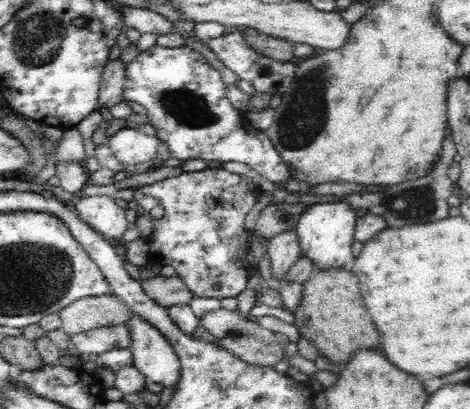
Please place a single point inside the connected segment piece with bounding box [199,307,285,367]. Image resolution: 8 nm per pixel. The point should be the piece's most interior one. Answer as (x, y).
(248, 341)

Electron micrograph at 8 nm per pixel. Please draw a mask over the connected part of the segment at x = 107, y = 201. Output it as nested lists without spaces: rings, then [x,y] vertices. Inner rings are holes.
[[[88,196],[80,198],[74,205],[78,210],[78,218],[88,224],[106,240],[122,245],[124,232],[128,230],[128,222],[132,215],[128,209],[118,207],[114,197]]]

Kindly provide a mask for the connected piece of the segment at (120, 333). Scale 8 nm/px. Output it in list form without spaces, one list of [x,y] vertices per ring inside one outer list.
[[[126,324],[93,329],[70,336],[70,347],[79,357],[102,354],[108,350],[130,348],[130,333]]]

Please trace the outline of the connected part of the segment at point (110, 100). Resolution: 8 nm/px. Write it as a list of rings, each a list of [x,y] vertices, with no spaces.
[[[109,60],[103,71],[103,78],[99,92],[99,105],[109,111],[123,102],[126,65],[120,60]]]

